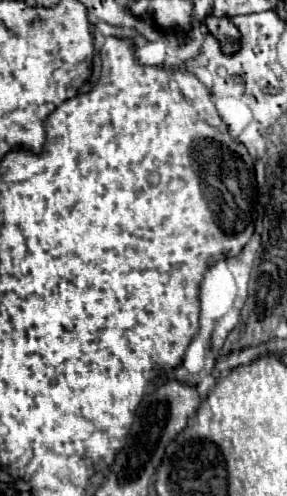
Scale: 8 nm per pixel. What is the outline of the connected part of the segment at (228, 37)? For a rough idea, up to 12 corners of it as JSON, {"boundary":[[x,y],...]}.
{"boundary":[[208,16],[206,28],[224,54],[238,52],[240,30],[230,18]]}

